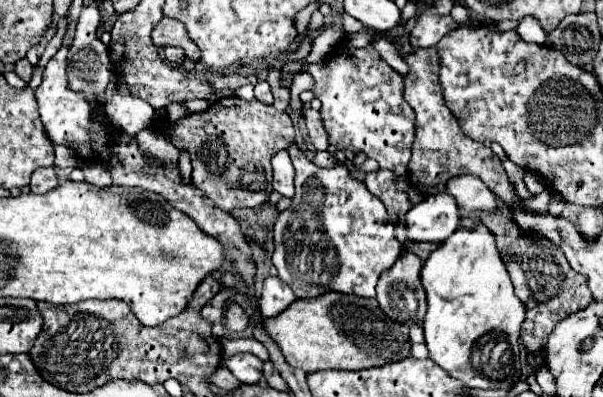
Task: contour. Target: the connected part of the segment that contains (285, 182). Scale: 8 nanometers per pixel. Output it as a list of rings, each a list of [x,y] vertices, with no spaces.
[[[286,151],[276,153],[272,157],[272,169],[274,169],[274,181],[272,187],[282,197],[294,197],[294,167],[290,161],[290,155]]]

